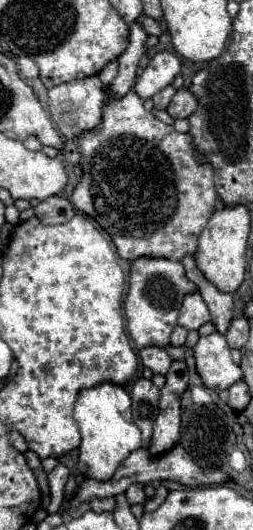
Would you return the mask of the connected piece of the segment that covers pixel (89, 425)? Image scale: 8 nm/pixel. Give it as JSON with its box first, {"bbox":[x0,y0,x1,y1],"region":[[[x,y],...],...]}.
{"bbox":[73,383,141,479],"region":[[[99,383],[89,389],[81,389],[75,401],[73,417],[81,429],[79,445],[79,471],[93,479],[111,479],[113,471],[121,465],[121,459],[141,447],[141,431],[131,417],[131,397],[121,385]]]}

